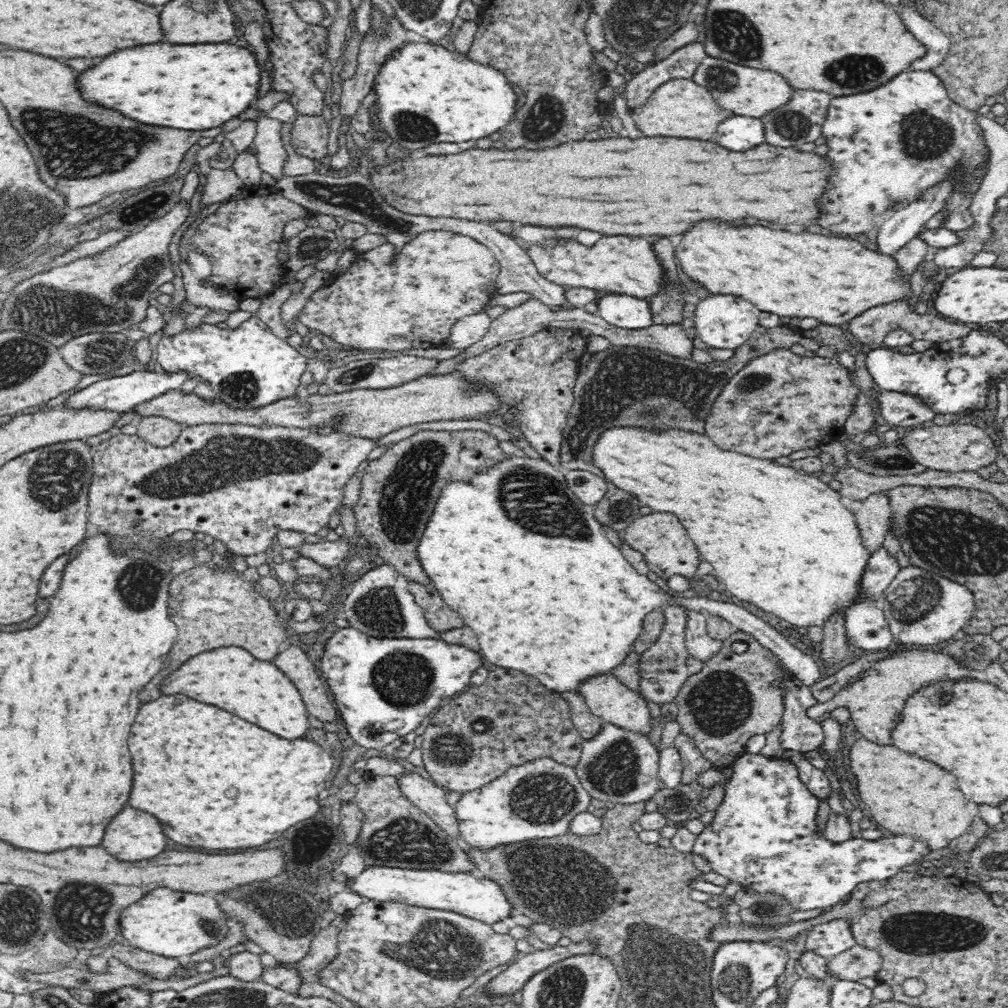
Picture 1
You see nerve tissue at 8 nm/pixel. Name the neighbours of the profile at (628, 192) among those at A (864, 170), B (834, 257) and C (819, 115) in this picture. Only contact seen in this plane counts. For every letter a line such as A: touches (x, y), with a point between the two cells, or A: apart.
A: touches (824, 189)
B: touches (706, 220)
C: touches (780, 147)

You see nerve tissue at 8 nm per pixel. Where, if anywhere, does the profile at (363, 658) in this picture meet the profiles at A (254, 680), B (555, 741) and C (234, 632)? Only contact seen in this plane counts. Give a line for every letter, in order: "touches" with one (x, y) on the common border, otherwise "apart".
A: apart
B: touches (445, 701)
C: apart

